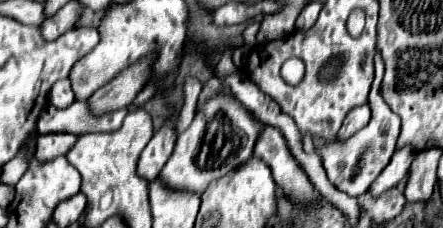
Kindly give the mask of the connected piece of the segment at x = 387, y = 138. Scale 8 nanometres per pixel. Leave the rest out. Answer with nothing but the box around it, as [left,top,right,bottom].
[316,48,400,196]

